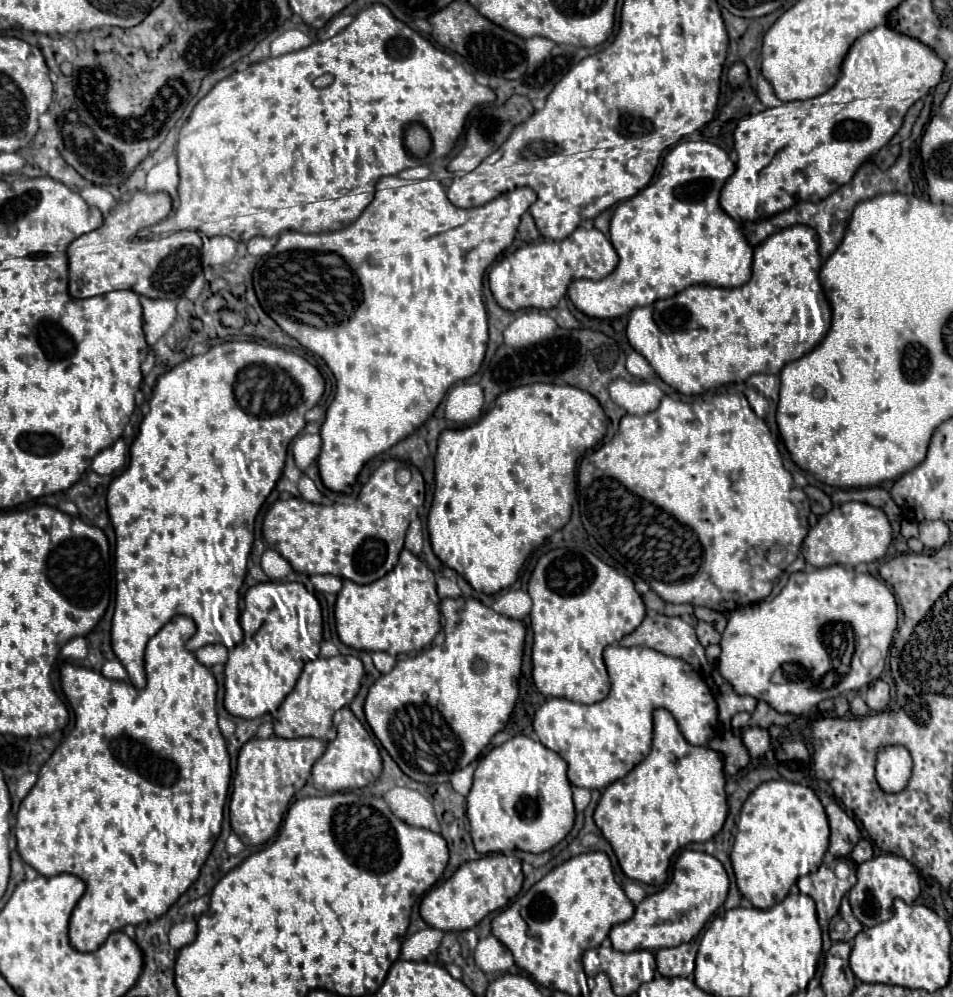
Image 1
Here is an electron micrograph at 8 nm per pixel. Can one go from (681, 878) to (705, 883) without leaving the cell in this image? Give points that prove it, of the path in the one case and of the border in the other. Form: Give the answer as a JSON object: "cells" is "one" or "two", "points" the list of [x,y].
{"cells":"one","points":[[697,884]]}

